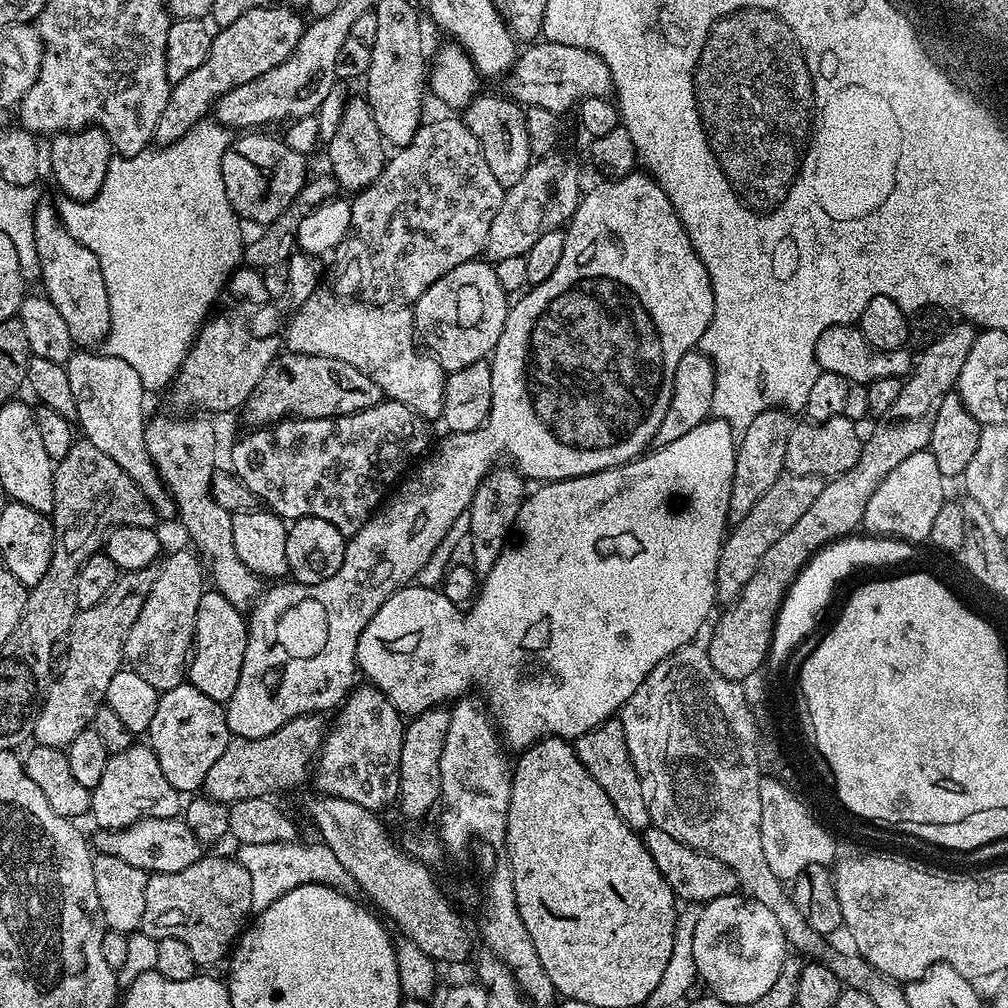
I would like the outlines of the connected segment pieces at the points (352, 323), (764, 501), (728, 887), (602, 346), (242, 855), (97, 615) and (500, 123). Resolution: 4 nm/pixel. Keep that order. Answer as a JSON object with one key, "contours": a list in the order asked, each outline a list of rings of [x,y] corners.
{"contours":[[[[316,291],[305,304],[292,312],[294,313],[292,321],[289,322],[288,329],[282,332],[283,347],[289,352],[329,356],[338,358],[338,362],[350,362],[354,370],[362,370],[362,374],[374,378],[374,382],[378,382],[378,386],[387,399],[402,402],[402,406],[414,410],[414,414],[421,416],[425,422],[439,421],[444,401],[446,373],[435,356],[425,354],[418,347],[418,337],[414,331],[413,309],[408,306],[370,304],[360,298],[341,298],[335,291],[332,292]]],[[[785,474],[754,502],[754,510],[742,518],[724,537],[724,548],[720,551],[718,558],[718,570],[716,571],[716,594],[721,601],[731,602],[737,600],[750,578],[754,578],[754,570],[762,562],[762,554],[806,514],[806,509],[822,494],[826,480],[825,477],[814,474],[798,474],[797,476]]],[[[649,826],[643,829],[642,839],[677,901],[689,900],[695,906],[703,906],[710,900],[730,896],[737,891],[736,875],[730,866],[726,866],[726,862],[718,862],[718,858],[678,842],[678,838],[670,838],[670,834],[661,828]]],[[[633,170],[626,176],[601,180],[602,182],[597,188],[592,188],[589,192],[587,189],[581,195],[580,204],[566,225],[566,247],[562,249],[562,259],[558,261],[558,267],[554,269],[554,274],[550,274],[550,278],[546,278],[546,282],[531,285],[519,297],[521,300],[517,304],[515,301],[509,307],[508,317],[502,326],[502,334],[498,338],[496,349],[492,351],[490,357],[494,398],[490,406],[488,421],[472,432],[453,432],[445,435],[446,438],[437,446],[436,453],[434,453],[434,448],[431,455],[421,459],[403,477],[399,487],[381,503],[373,516],[362,526],[362,530],[358,530],[358,534],[351,536],[345,543],[342,566],[338,570],[338,574],[330,574],[330,578],[326,578],[326,582],[314,582],[313,584],[273,583],[269,587],[272,589],[269,592],[267,589],[260,599],[251,605],[246,616],[248,641],[246,642],[246,658],[242,658],[242,675],[238,678],[238,686],[234,689],[234,694],[228,699],[226,705],[228,731],[233,737],[241,740],[266,738],[266,734],[274,734],[274,730],[278,730],[283,724],[294,718],[313,714],[328,714],[328,711],[331,713],[333,709],[343,704],[345,696],[354,687],[352,679],[358,676],[356,651],[362,630],[366,630],[370,618],[374,618],[374,614],[378,614],[378,610],[382,606],[382,602],[386,602],[386,598],[393,596],[399,588],[411,585],[419,577],[426,562],[430,562],[430,554],[434,554],[438,542],[442,542],[442,538],[446,538],[446,534],[455,529],[458,518],[467,513],[470,502],[474,498],[474,490],[478,490],[480,483],[486,479],[494,465],[499,461],[496,459],[499,458],[500,452],[504,456],[509,456],[513,460],[509,461],[514,465],[516,471],[529,481],[551,482],[553,480],[573,480],[575,476],[594,474],[598,470],[627,464],[629,460],[635,460],[655,441],[658,426],[662,424],[662,418],[666,418],[666,410],[670,406],[670,398],[674,390],[674,374],[678,370],[678,362],[682,362],[682,358],[699,345],[702,334],[706,334],[706,326],[710,326],[710,318],[714,318],[714,290],[710,286],[706,266],[702,266],[702,262],[698,258],[670,198],[666,198],[664,191],[651,176],[643,171]]],[[[266,842],[266,846],[239,845],[234,852],[235,859],[250,874],[250,902],[253,913],[266,910],[270,902],[278,902],[282,894],[290,894],[290,890],[298,890],[298,886],[321,884],[337,888],[339,892],[351,893],[354,885],[352,875],[338,862],[334,850],[330,850],[322,842],[316,844],[300,844],[301,842]]],[[[155,567],[121,572],[114,582],[114,590],[106,594],[102,602],[77,611],[32,731],[36,744],[67,749],[77,734],[90,727],[97,710],[104,704],[110,678],[120,672],[128,631],[134,626],[138,614],[142,614],[142,602],[146,602],[150,590],[154,590],[156,574]]],[[[478,94],[462,109],[464,124],[478,138],[482,154],[486,158],[486,166],[490,166],[494,178],[504,189],[514,186],[514,182],[522,179],[522,174],[533,164],[534,157],[530,150],[530,134],[526,130],[524,108],[507,95],[484,96]]]]}

